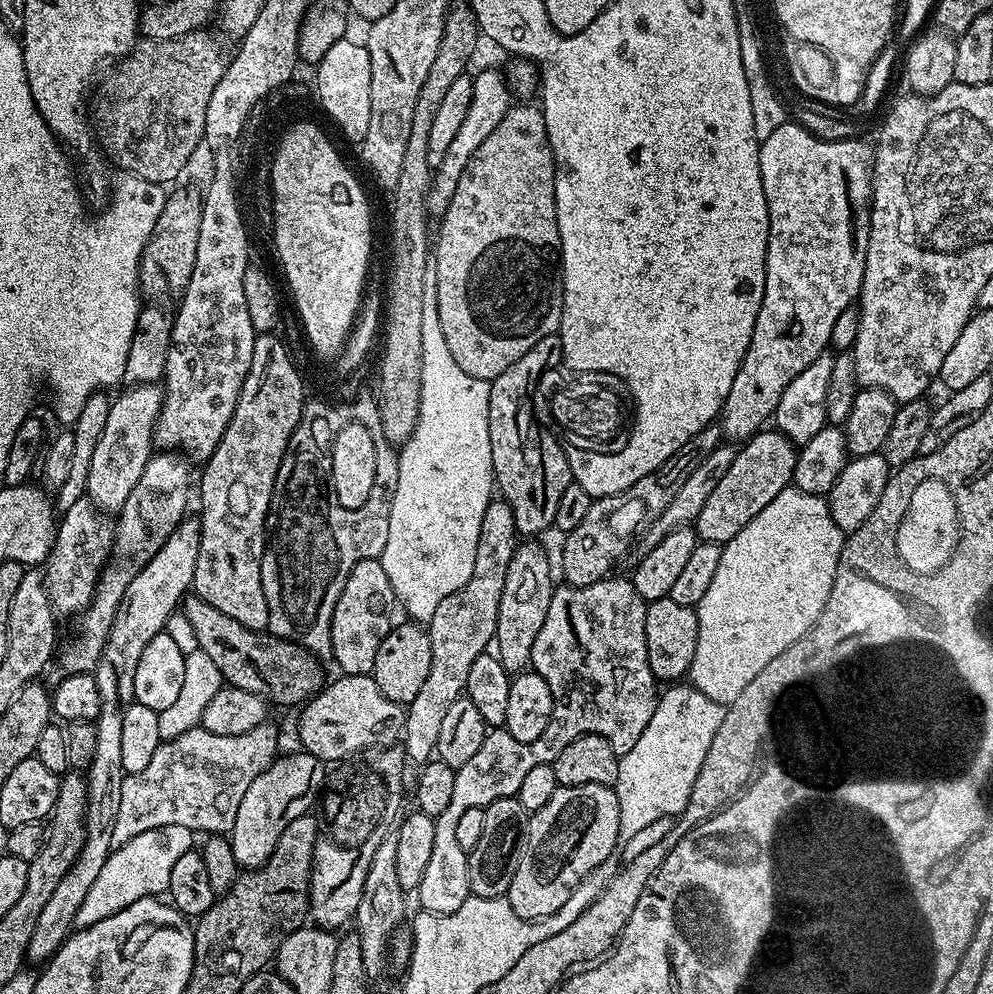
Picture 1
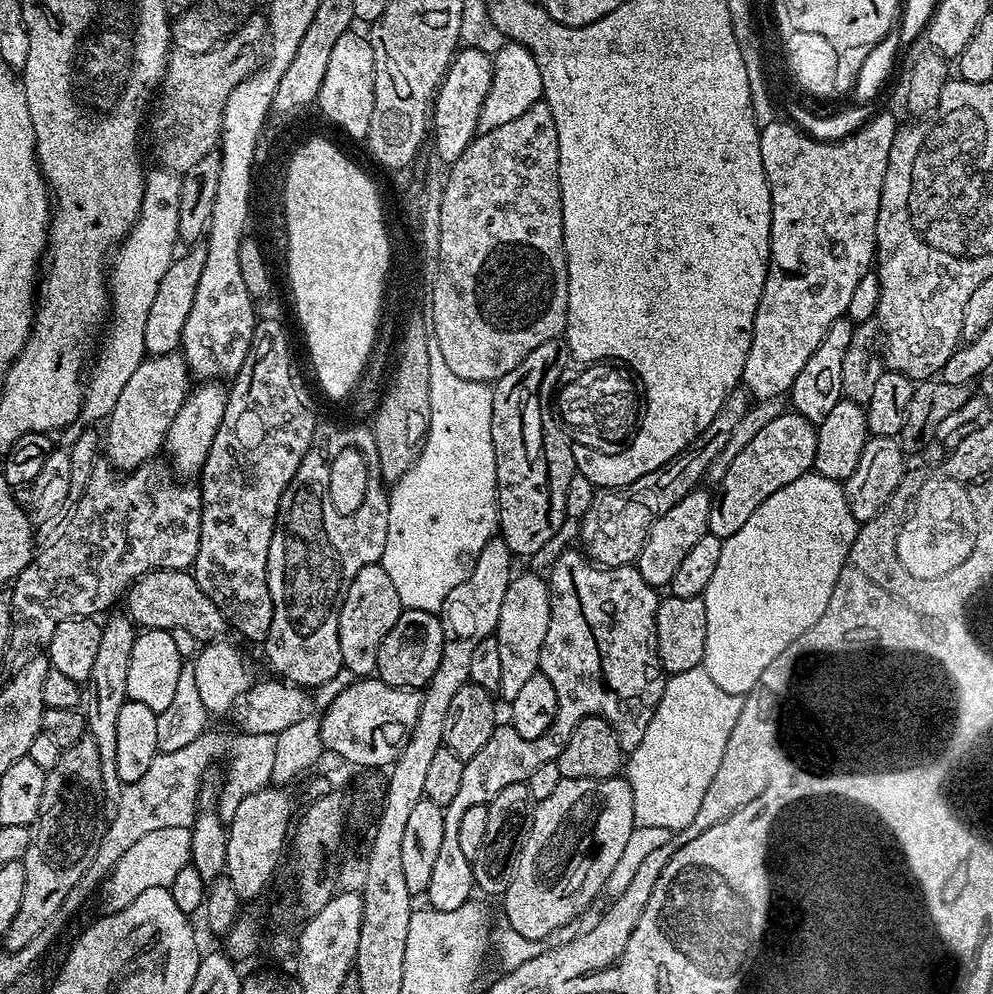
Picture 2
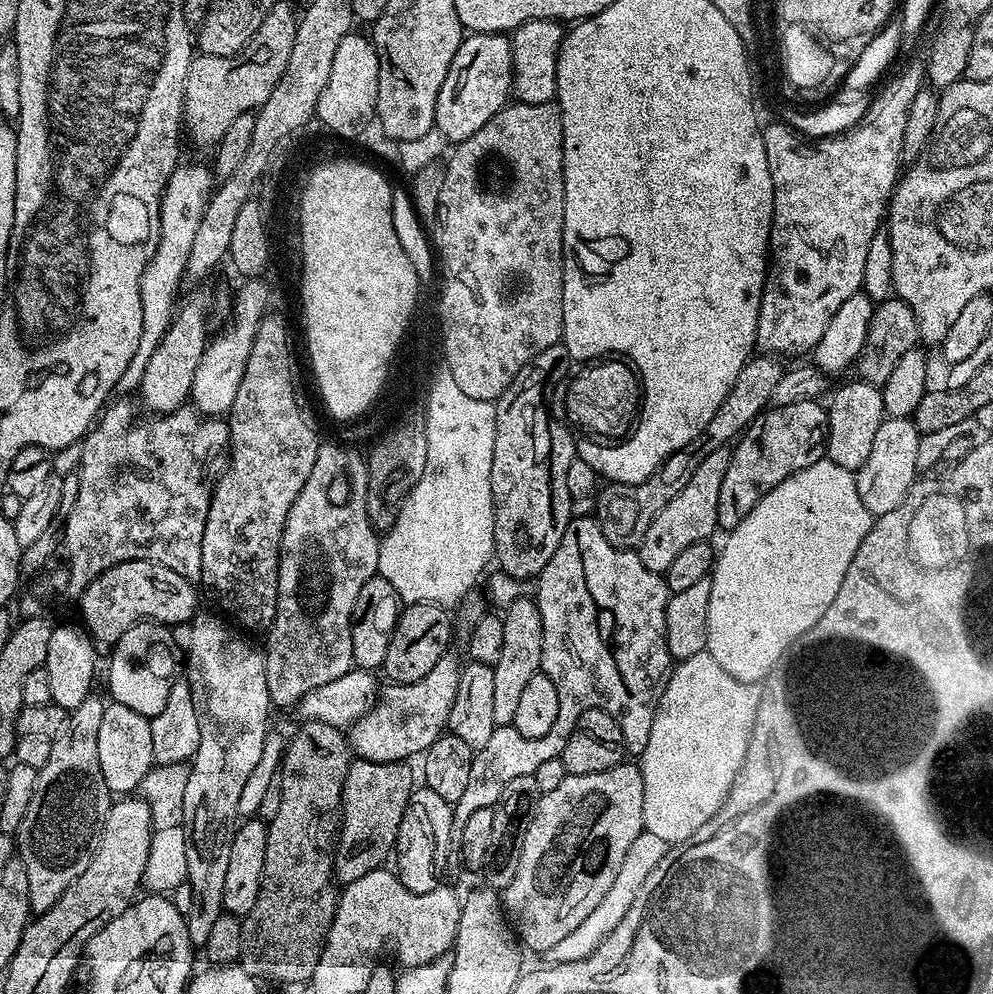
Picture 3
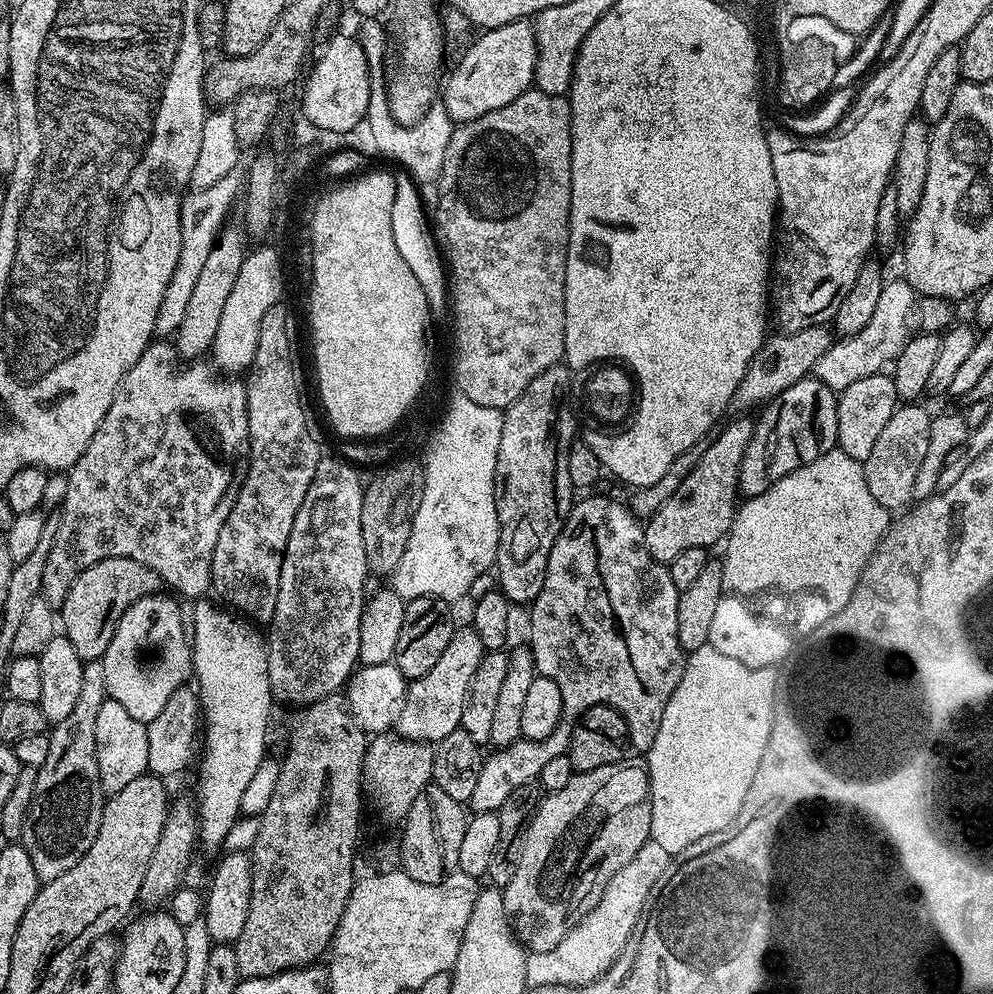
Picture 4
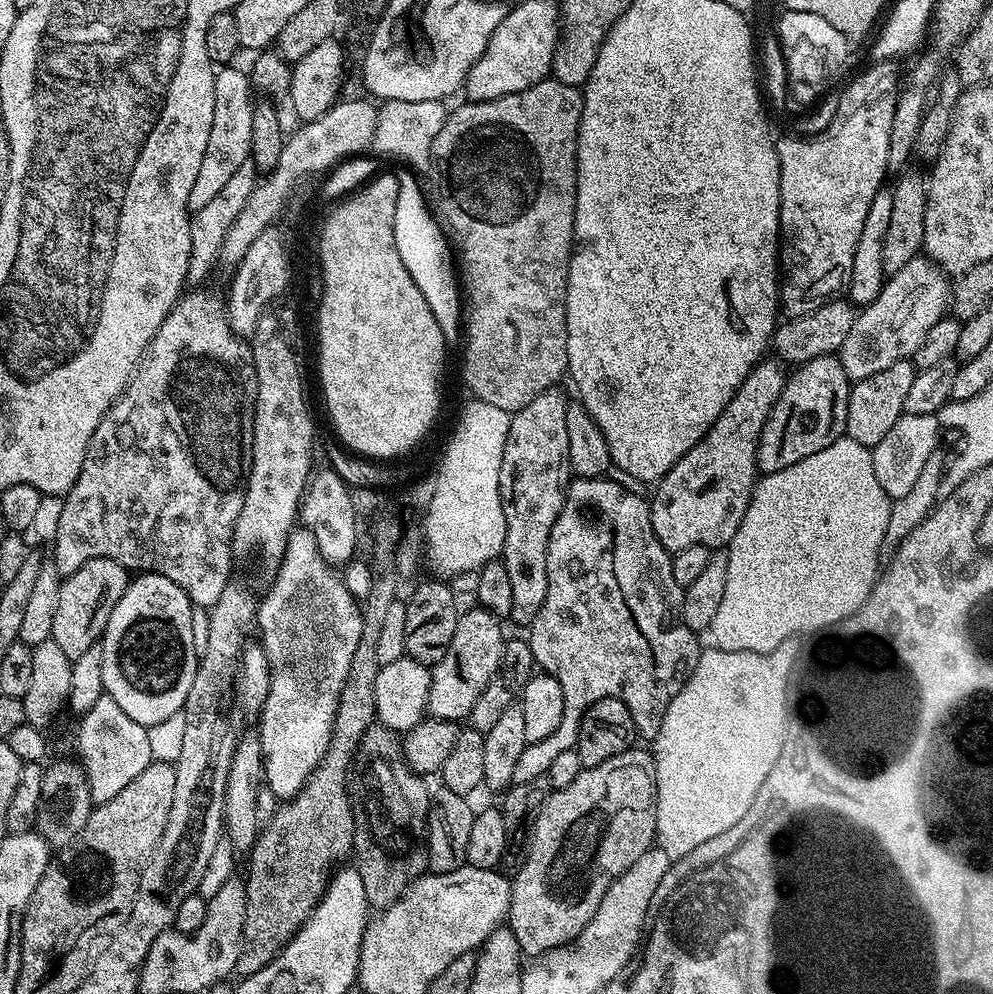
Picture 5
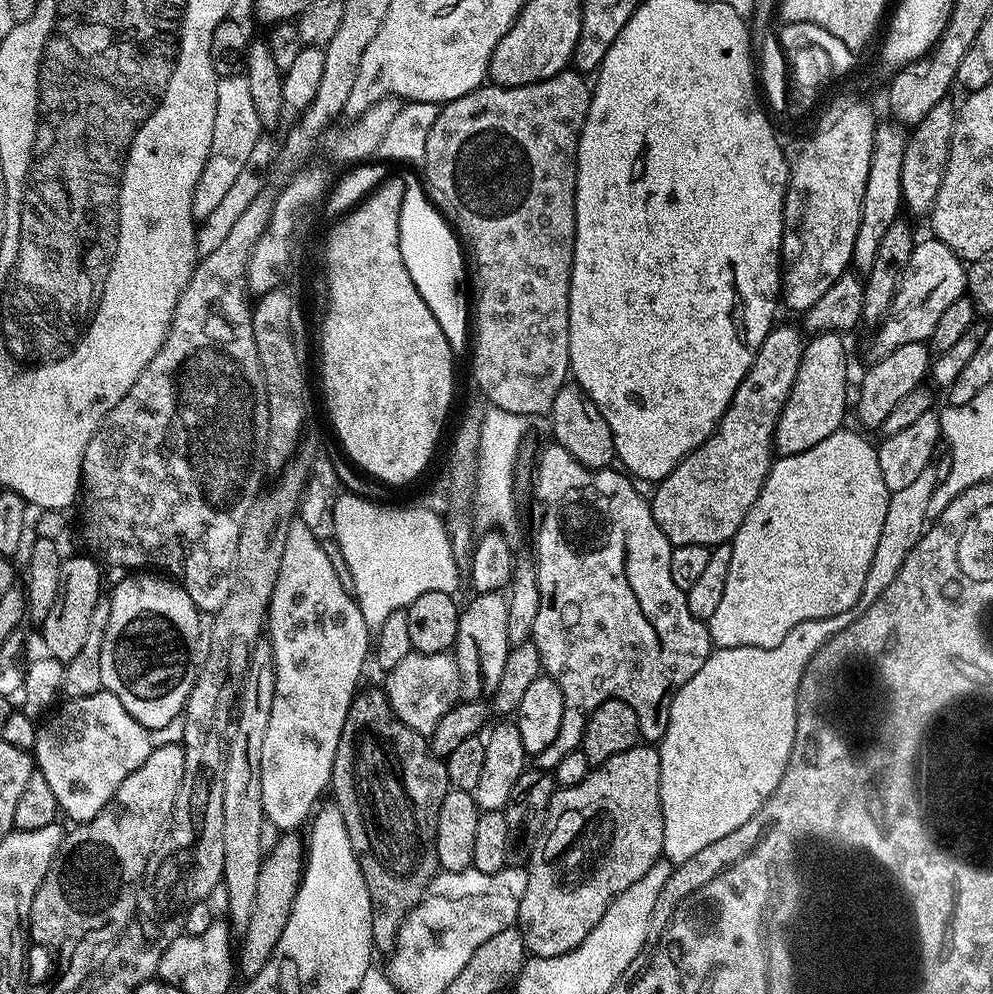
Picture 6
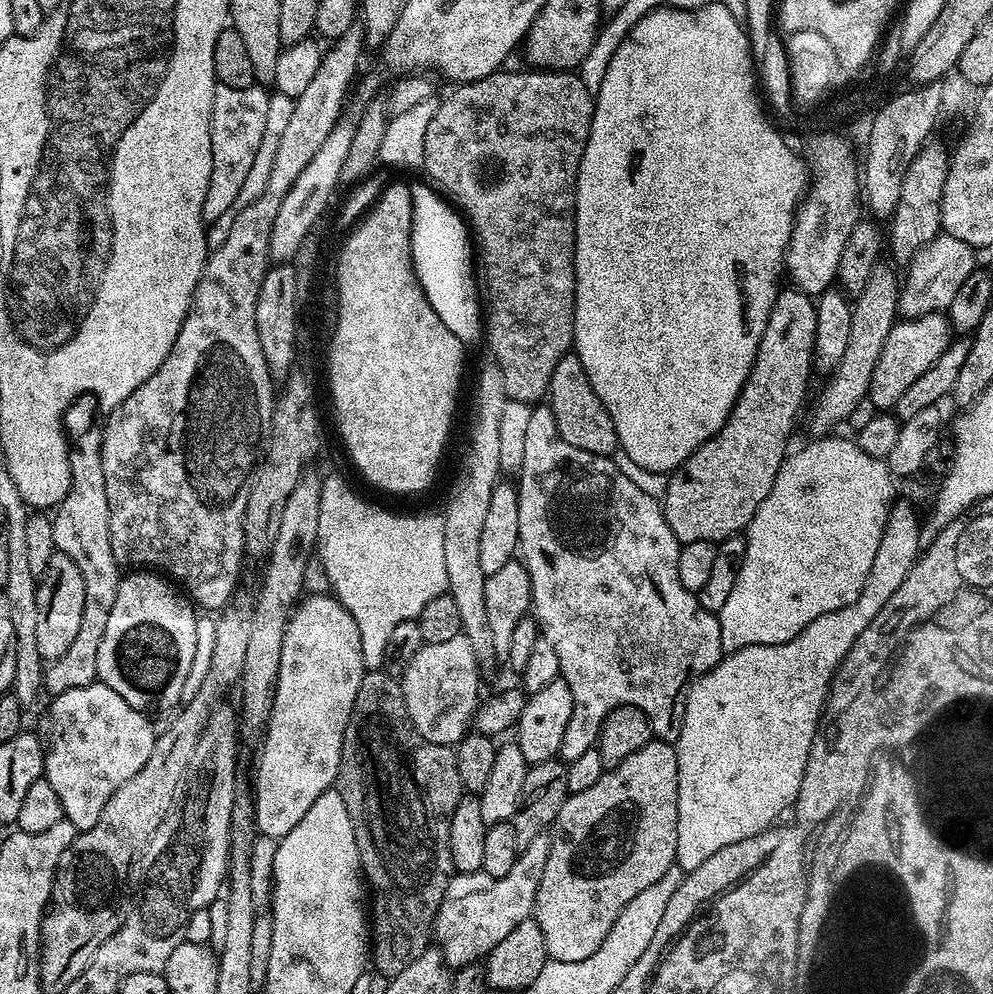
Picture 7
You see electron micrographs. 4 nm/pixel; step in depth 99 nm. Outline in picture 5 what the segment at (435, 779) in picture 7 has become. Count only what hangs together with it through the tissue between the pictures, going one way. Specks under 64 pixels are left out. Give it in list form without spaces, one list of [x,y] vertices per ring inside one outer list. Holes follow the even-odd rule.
[[[379,722],[365,730],[352,759],[348,794],[354,816],[354,867],[362,874],[362,886],[373,909],[389,908],[428,868],[426,829],[430,788],[424,785],[424,780],[404,759],[402,740],[397,733]]]

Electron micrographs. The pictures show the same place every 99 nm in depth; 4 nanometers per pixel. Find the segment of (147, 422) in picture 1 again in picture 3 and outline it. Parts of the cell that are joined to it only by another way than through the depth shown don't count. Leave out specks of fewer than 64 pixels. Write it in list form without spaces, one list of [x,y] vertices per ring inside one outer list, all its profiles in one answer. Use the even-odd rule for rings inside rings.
[[[190,293],[177,307],[172,317],[172,324],[166,330],[162,342],[158,342],[154,354],[150,354],[150,362],[146,362],[146,374],[142,374],[142,382],[138,389],[138,397],[140,396],[145,408],[150,410],[149,413],[163,414],[172,412],[189,399],[192,383],[194,382],[194,370],[198,370],[198,362],[202,362],[204,347],[208,345],[210,339],[210,331],[208,332],[208,304],[210,308],[210,296],[208,300],[206,293]]]

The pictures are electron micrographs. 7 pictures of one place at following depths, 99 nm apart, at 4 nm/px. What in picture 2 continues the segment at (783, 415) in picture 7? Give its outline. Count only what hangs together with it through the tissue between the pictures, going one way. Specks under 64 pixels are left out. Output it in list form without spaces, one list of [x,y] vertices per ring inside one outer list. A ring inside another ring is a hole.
[[[698,486],[682,502],[670,506],[666,514],[662,514],[650,526],[650,534],[642,546],[642,554],[638,554],[634,567],[646,578],[646,582],[657,590],[667,589],[671,585],[682,558],[694,547],[698,538],[705,536],[708,531],[708,519],[710,518],[710,506],[712,505],[713,493],[703,492],[703,487]]]

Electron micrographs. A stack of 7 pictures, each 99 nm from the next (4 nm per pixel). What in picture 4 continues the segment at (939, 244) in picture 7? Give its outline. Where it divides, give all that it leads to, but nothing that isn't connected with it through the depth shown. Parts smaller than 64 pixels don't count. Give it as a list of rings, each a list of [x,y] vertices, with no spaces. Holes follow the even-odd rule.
[[[892,279],[885,283],[882,295],[878,298],[869,323],[860,332],[833,341],[833,344],[822,358],[815,364],[812,374],[824,385],[830,386],[838,394],[853,382],[861,378],[872,377],[883,371],[886,364],[891,365],[901,354],[903,348],[912,338],[915,325],[915,308],[917,295],[905,279]]]

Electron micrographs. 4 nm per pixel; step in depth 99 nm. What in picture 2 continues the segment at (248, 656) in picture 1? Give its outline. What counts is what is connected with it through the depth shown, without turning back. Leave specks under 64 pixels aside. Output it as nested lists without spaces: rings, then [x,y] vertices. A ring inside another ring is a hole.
[[[157,568],[144,576],[139,576],[126,593],[128,600],[127,615],[133,624],[141,629],[167,628],[189,632],[197,642],[211,642],[225,635],[224,616],[206,598],[202,586],[198,586],[195,575],[188,570],[169,570]]]

